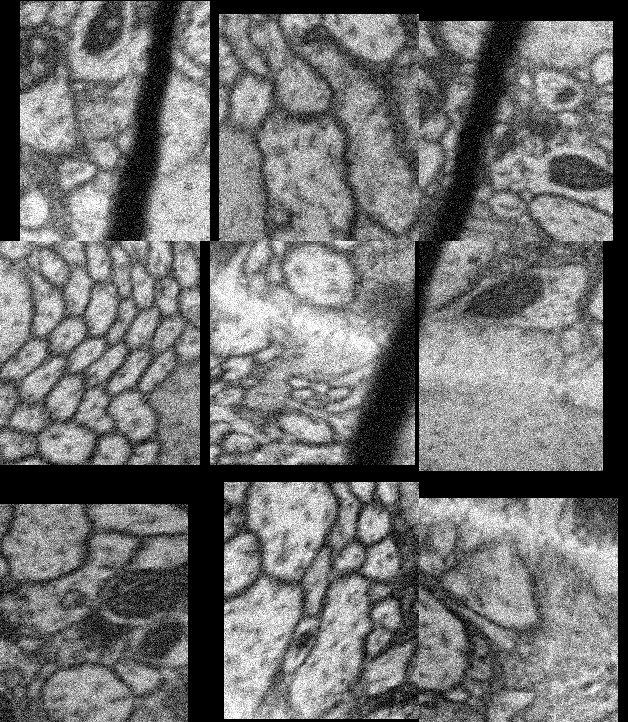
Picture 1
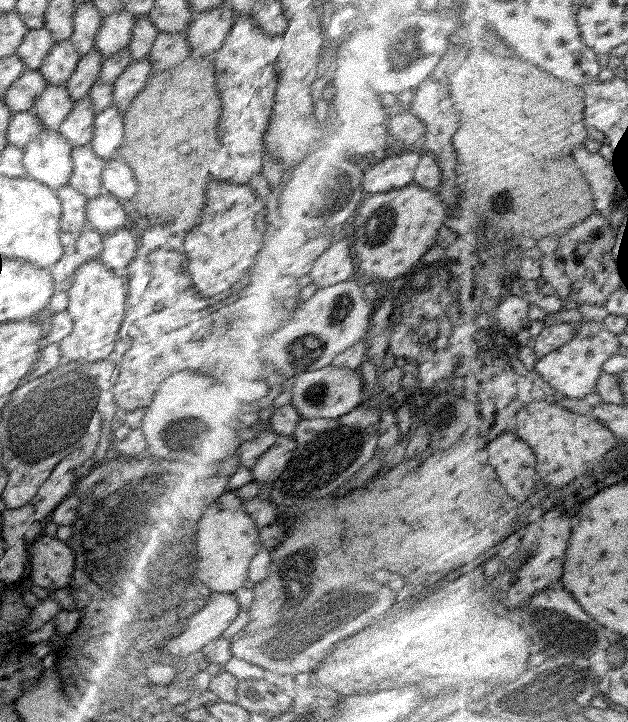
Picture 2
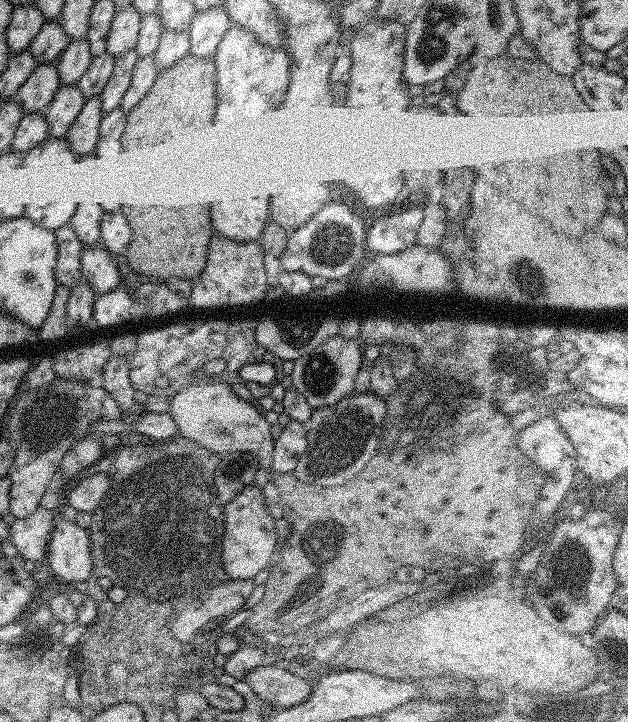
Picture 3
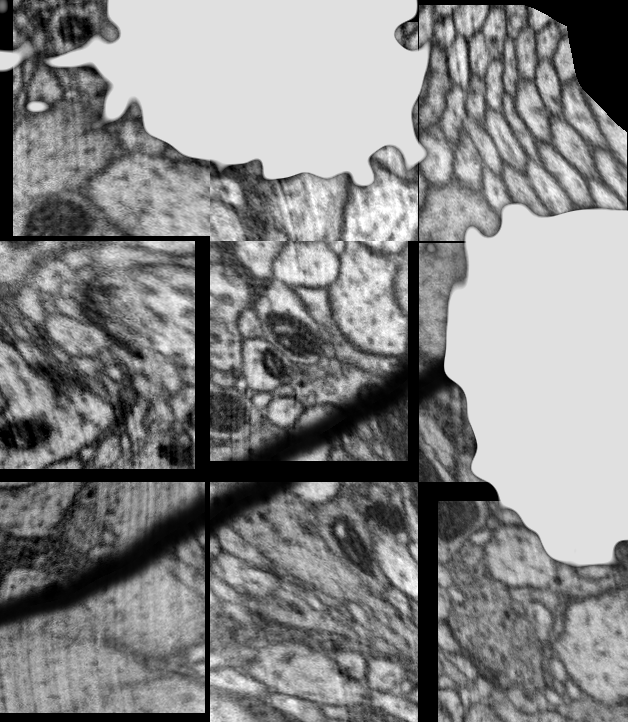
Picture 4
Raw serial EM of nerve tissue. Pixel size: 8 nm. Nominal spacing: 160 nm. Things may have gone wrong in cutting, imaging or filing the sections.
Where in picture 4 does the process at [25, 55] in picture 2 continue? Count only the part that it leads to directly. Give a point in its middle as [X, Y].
[570, 143]

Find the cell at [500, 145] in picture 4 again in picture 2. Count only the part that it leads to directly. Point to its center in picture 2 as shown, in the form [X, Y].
[112, 36]

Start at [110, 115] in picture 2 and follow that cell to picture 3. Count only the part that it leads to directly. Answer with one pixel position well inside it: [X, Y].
[110, 127]

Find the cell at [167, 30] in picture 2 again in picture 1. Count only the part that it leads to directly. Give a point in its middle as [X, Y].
[192, 307]

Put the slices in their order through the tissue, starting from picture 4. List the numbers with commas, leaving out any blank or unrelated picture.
4, 1, 3, 2

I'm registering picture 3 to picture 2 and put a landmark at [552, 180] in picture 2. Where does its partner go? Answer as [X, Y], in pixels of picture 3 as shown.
[575, 249]

